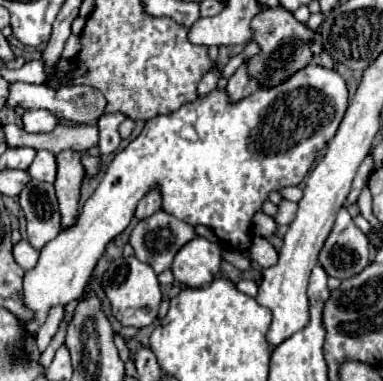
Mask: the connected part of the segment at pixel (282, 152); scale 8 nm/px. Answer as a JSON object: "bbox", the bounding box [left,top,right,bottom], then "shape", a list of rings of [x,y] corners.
{"bbox":[22,63,348,337],"shape":[[[310,63],[296,71],[292,79],[280,83],[280,87],[260,87],[256,93],[232,103],[226,89],[214,89],[208,95],[200,95],[192,103],[184,103],[180,109],[150,119],[142,133],[114,155],[104,179],[92,197],[84,203],[76,223],[68,231],[60,231],[42,251],[34,269],[24,275],[24,305],[34,313],[32,319],[22,319],[24,333],[36,337],[36,331],[44,325],[54,305],[66,305],[76,301],[94,271],[96,261],[102,257],[106,245],[118,237],[134,217],[138,201],[152,189],[160,187],[162,211],[174,215],[188,225],[206,225],[218,237],[218,241],[232,251],[248,251],[254,239],[254,215],[262,211],[268,193],[284,187],[298,185],[318,153],[328,145],[328,139],[338,131],[338,125],[348,109],[348,91],[344,79],[322,65]]]}

